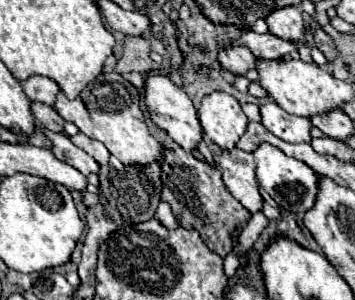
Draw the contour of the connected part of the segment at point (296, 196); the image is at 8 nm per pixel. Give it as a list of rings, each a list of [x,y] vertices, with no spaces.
[[[260,143],[254,151],[254,159],[256,159],[258,183],[278,203],[278,207],[292,211],[296,215],[304,215],[306,211],[310,211],[314,207],[320,177],[312,167],[308,167],[304,161],[298,161],[294,157],[284,155],[278,147],[274,147],[270,143]]]

